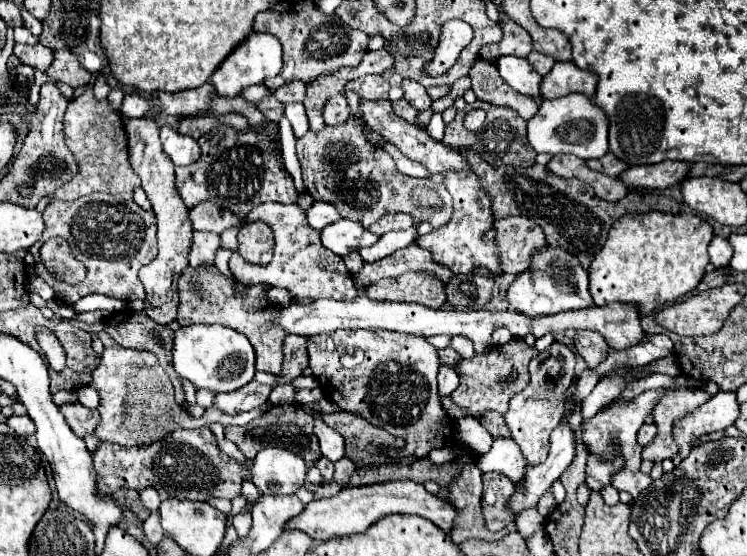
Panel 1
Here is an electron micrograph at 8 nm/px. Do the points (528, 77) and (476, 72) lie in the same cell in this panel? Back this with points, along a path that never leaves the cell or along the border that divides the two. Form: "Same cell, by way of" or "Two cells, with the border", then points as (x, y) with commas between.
Two cells, with the border (494, 62), (501, 79), (504, 79), (505, 83), (509, 84), (509, 87), (512, 87), (516, 92), (520, 92), (520, 94), (534, 98)

